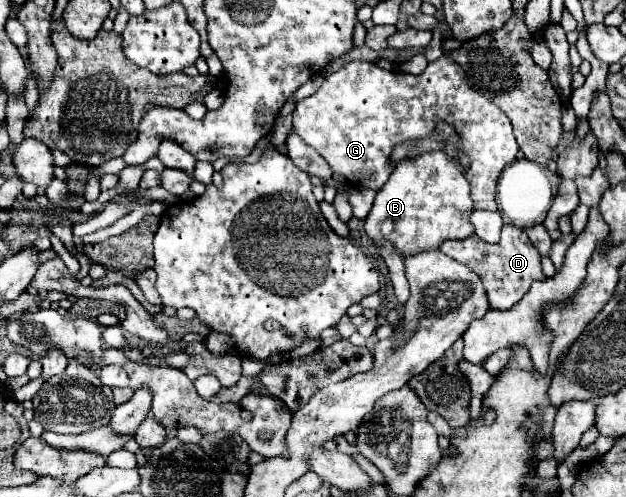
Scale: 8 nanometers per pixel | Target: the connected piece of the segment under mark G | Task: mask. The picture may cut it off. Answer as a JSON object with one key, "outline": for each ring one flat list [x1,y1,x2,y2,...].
{"outline":[[441,56,439,60,429,62,427,70,419,76,401,70,385,70,377,64,361,60,347,62,343,68,329,74,313,96,297,102,293,112,293,132,297,132,305,144,315,148,327,160,333,174,341,174,349,184,365,186,375,192,383,188,393,170,393,150,405,142,415,140,415,152,407,152,405,160,439,150,445,152,445,156,453,162,461,164,459,154,465,154,469,164,463,166,463,172,471,184,471,198,475,202,495,198,495,184,501,170,509,162,515,162,519,152,511,122,505,112,499,106,493,106,493,102,489,102,481,92,471,88,461,66,449,56]]}

